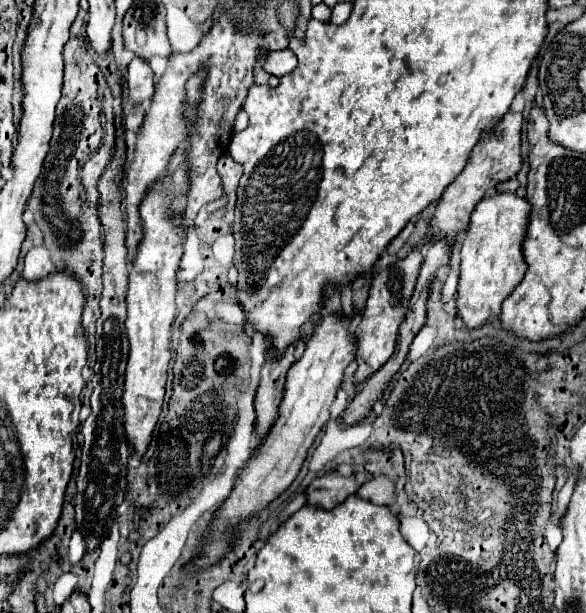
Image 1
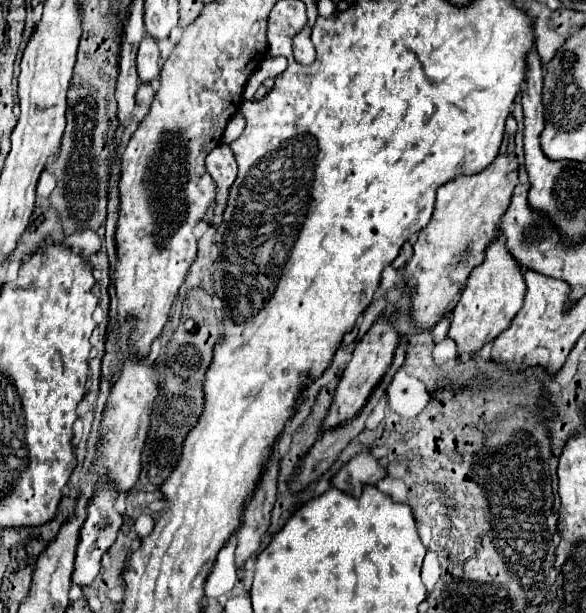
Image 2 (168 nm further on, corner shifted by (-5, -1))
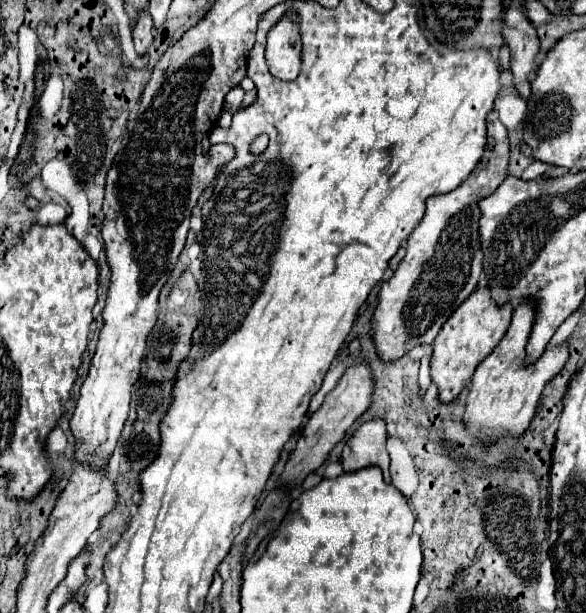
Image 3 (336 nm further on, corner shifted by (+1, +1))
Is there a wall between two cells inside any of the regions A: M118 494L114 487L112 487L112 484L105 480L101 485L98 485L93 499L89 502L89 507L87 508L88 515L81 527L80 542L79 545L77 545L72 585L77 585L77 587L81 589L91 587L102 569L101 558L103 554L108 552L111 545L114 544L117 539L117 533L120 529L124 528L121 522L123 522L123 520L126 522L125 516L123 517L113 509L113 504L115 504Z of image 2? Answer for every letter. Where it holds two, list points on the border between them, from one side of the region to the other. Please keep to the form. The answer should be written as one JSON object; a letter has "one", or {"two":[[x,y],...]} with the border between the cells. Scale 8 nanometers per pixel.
{"A":"one"}

